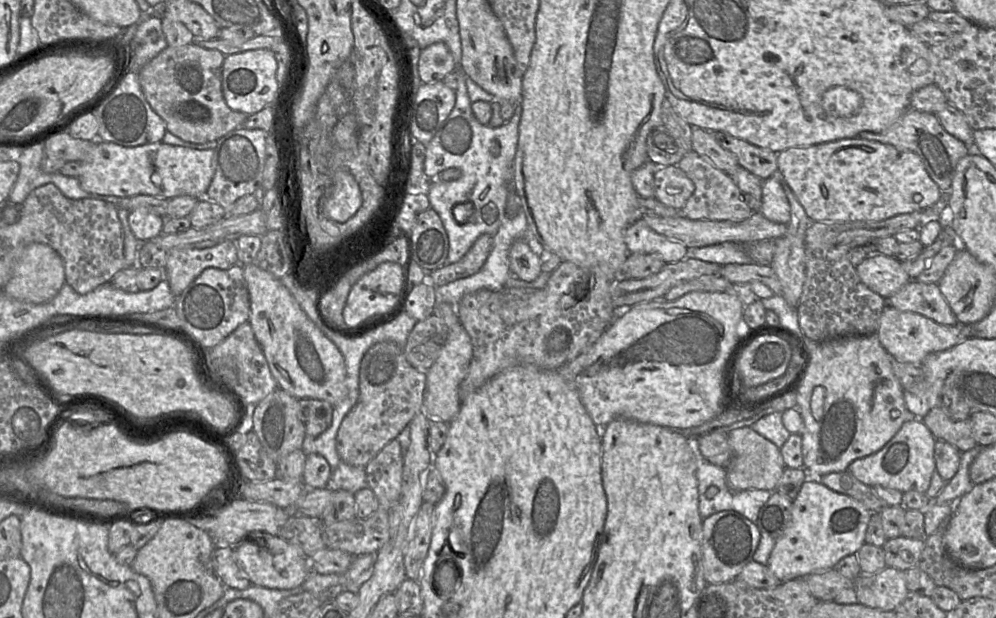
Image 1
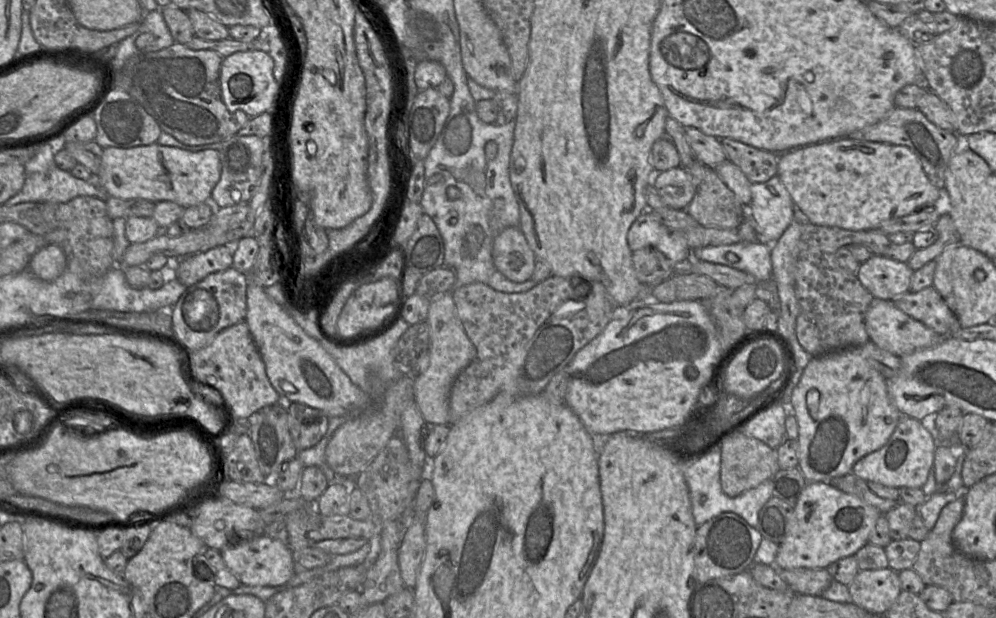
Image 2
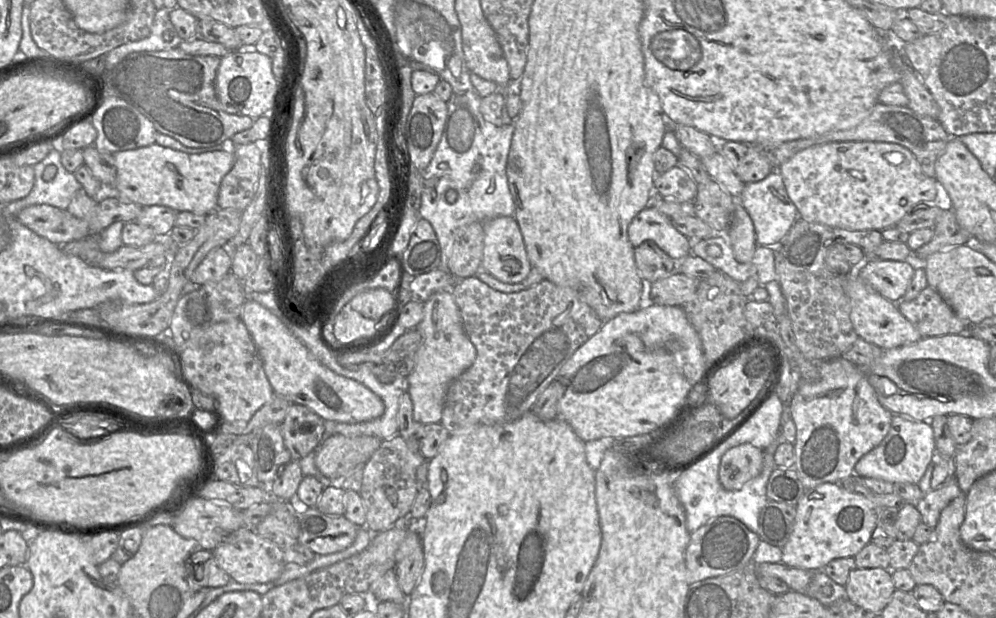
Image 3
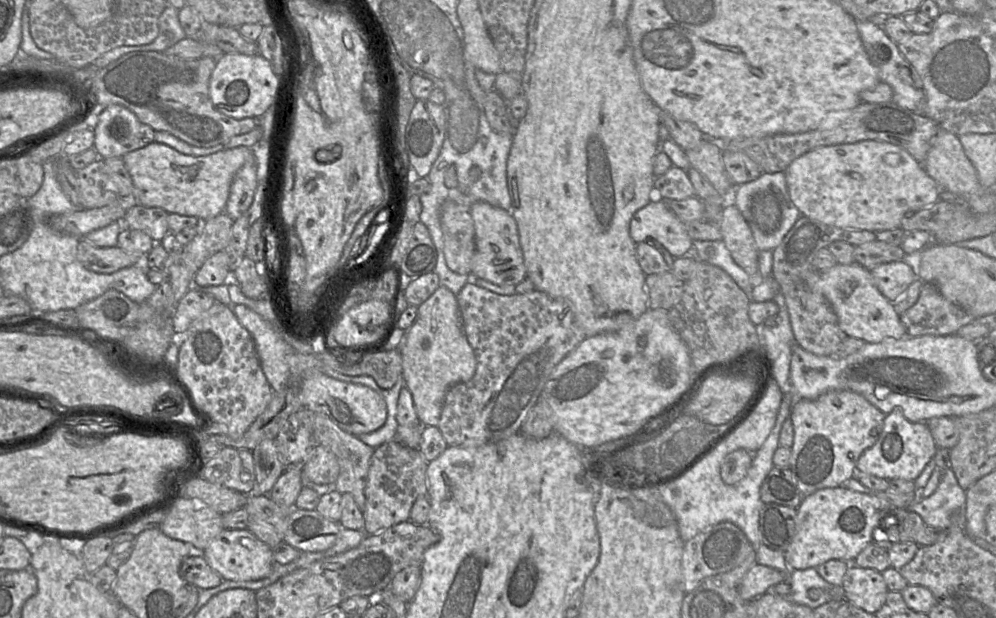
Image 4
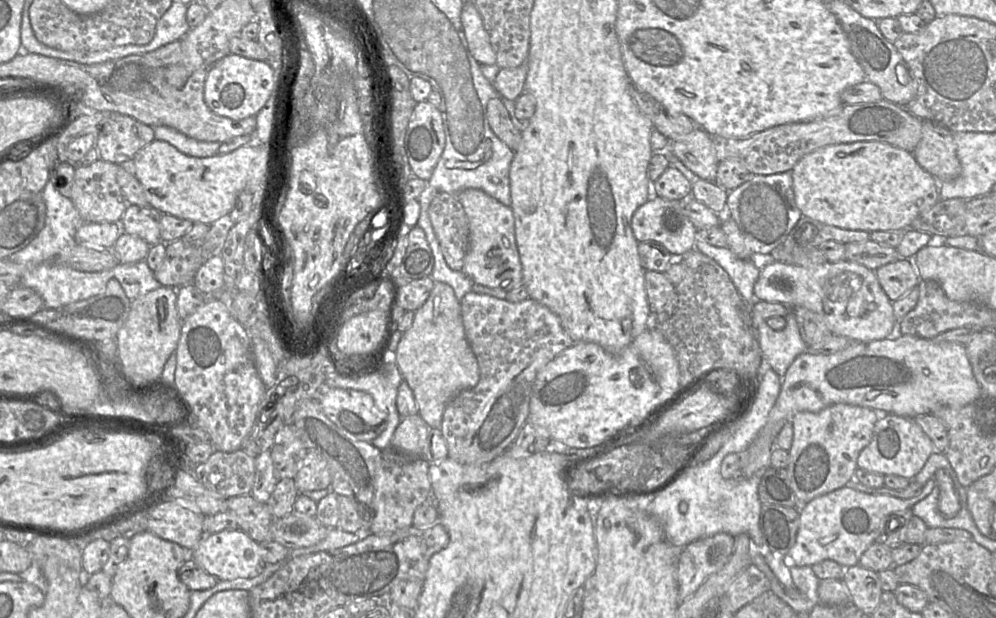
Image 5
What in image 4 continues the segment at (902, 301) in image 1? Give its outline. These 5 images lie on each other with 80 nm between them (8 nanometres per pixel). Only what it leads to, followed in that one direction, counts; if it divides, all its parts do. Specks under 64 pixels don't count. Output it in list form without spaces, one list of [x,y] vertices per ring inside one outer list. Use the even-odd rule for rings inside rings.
[[[924,283],[913,306],[900,315],[907,336],[956,334],[975,317],[946,299],[933,284]]]

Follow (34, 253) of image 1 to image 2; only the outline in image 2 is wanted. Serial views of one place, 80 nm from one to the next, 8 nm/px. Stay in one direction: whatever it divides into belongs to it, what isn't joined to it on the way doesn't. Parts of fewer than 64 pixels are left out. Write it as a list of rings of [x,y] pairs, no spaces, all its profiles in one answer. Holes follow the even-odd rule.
[[[47,244],[30,259],[28,269],[44,281],[53,281],[67,268],[67,257],[56,244]]]

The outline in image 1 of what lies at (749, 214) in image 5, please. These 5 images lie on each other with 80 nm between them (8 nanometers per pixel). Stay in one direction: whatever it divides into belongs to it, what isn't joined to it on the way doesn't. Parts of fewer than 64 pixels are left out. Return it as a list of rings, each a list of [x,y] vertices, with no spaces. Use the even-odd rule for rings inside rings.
[[[775,177],[763,180],[762,205],[759,212],[773,222],[790,222],[791,207],[782,184]]]

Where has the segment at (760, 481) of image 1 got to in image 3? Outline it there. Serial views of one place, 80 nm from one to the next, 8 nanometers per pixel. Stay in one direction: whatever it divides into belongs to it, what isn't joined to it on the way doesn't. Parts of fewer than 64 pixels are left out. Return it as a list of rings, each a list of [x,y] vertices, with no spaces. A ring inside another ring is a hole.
[[[744,443],[727,450],[719,465],[719,481],[728,491],[740,490],[762,470],[763,450]]]

